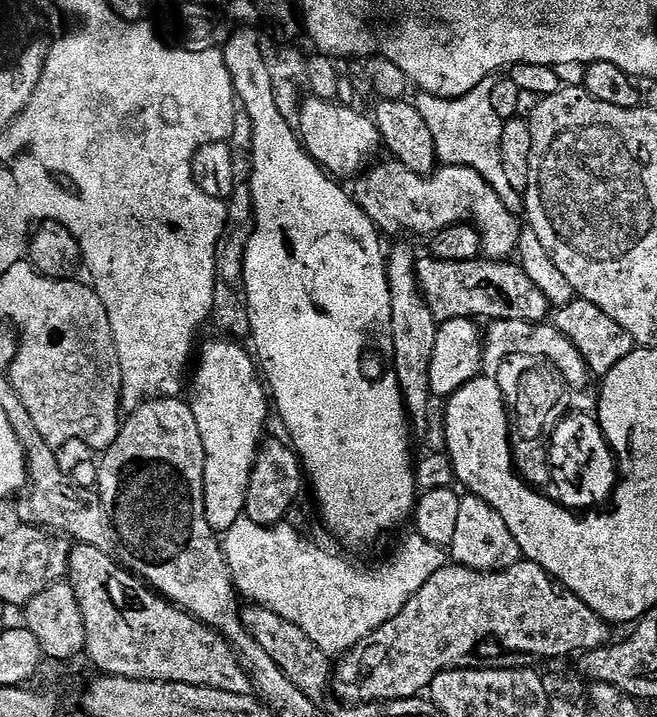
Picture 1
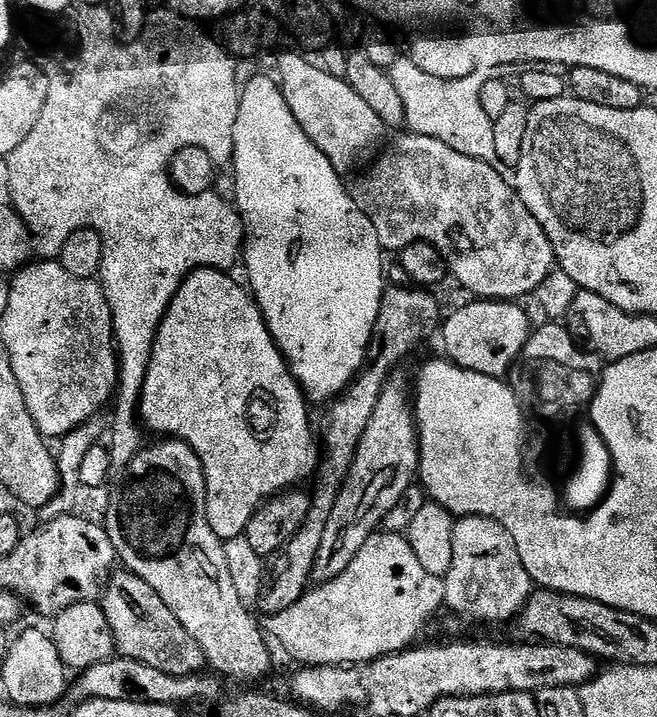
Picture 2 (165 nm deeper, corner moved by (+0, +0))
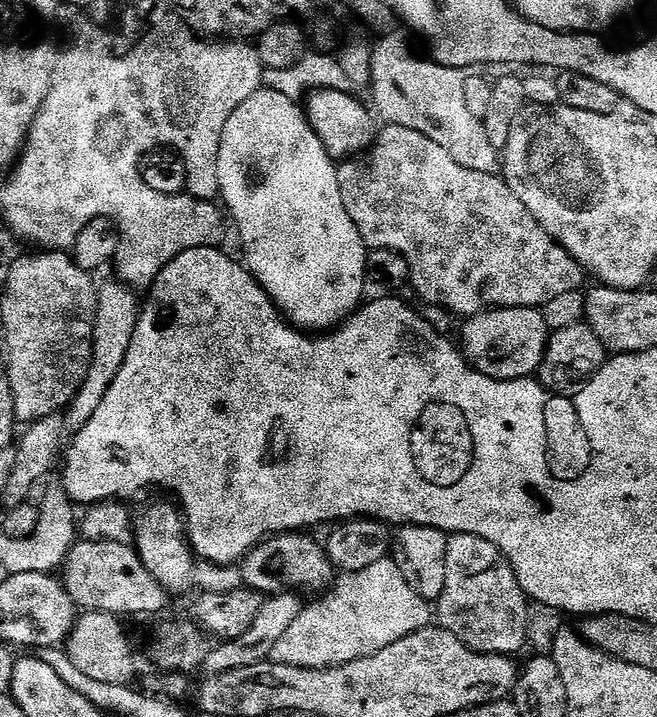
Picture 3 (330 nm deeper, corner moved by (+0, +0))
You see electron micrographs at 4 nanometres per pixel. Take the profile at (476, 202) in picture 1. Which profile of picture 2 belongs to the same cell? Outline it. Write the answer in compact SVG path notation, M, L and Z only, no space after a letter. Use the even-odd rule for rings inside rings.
M415 134L403 135L398 137L392 145L389 143L383 149L379 159L363 173L365 176L357 182L356 188L354 184L354 187L351 189L354 202L358 202L360 209L370 218L370 222L378 234L378 242L381 248L385 250L391 250L391 248L399 250L405 248L408 244L413 244L415 240L425 240L430 246L434 246L440 251L440 256L444 259L445 265L450 269L451 279L453 276L466 291L473 292L471 294L473 297L481 300L502 300L505 302L519 301L521 299L519 296L531 297L540 289L542 282L546 282L546 278L554 270L556 255L552 253L552 247L542 230L542 226L538 226L538 218L534 218L534 214L530 214L530 210L526 210L526 206L522 202L520 195L516 193L515 187L509 181L507 184L500 177L501 169L482 162L478 158L466 158L466 154L458 154L454 150L450 150L450 146L446 146L446 142L438 142L438 138L426 138L425 136Z

